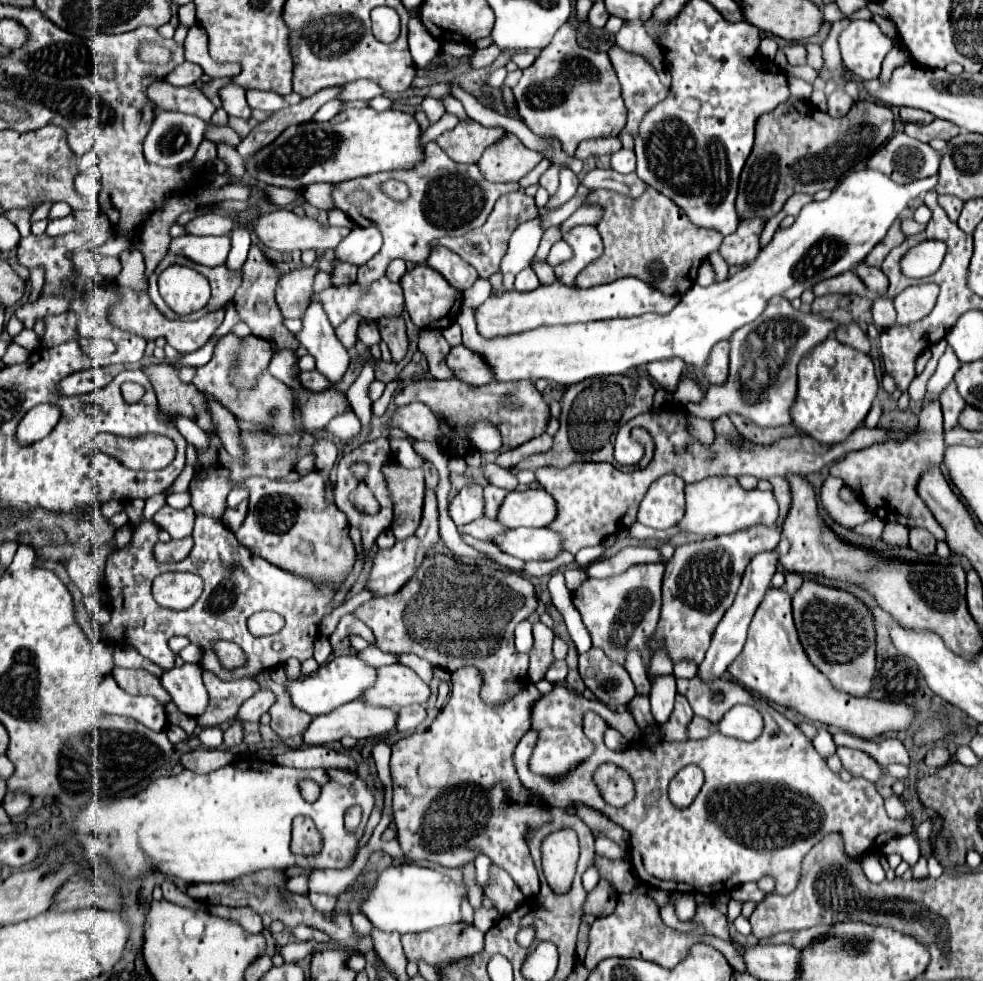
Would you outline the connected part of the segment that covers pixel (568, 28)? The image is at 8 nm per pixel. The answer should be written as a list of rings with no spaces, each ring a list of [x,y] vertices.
[[[570,18],[512,88],[524,124],[538,136],[558,138],[570,156],[582,140],[618,136],[626,126],[622,88],[608,54],[582,48],[576,42],[576,24],[576,18]]]

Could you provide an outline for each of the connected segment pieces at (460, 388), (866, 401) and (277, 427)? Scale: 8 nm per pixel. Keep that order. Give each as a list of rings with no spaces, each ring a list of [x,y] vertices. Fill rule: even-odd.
[[[456,378],[452,380],[412,380],[406,382],[404,388],[394,396],[396,406],[406,406],[412,402],[428,404],[438,416],[442,414],[442,448],[446,450],[448,440],[452,442],[452,450],[456,454],[472,450],[468,440],[464,438],[464,430],[468,420],[464,418],[488,418],[494,422],[502,434],[502,450],[518,448],[520,444],[536,438],[546,428],[546,418],[550,414],[548,404],[542,400],[542,394],[534,388],[532,380],[518,380],[518,382],[494,382],[486,386],[470,386]],[[448,426],[456,434],[448,434]]]
[[[830,336],[798,364],[798,394],[790,408],[792,424],[820,444],[844,442],[866,418],[878,392],[872,360]]]
[[[226,334],[216,350],[214,350],[214,356],[212,360],[206,364],[206,366],[200,366],[196,368],[196,376],[192,380],[192,384],[208,394],[208,396],[214,396],[224,408],[228,408],[236,418],[240,420],[248,420],[248,422],[254,422],[254,424],[260,424],[266,428],[268,434],[274,434],[274,436],[288,436],[288,434],[298,434],[298,426],[296,426],[296,420],[294,420],[294,396],[292,396],[292,390],[280,382],[278,378],[274,378],[266,368],[258,374],[254,386],[250,388],[238,388],[234,382],[232,382],[232,374],[238,370],[240,366],[240,348],[242,348],[244,340],[238,338],[236,334]]]

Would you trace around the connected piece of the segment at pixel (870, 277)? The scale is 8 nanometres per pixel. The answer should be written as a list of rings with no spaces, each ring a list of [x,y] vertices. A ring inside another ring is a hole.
[[[858,264],[854,274],[866,284],[866,288],[870,290],[870,296],[880,296],[880,292],[886,292],[886,288],[888,288],[888,278],[884,276],[884,272],[880,268],[874,268],[868,264]]]

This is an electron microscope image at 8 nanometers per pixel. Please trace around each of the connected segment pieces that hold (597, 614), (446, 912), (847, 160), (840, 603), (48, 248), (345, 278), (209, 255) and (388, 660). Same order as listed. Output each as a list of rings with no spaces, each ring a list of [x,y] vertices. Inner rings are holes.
[[[634,564],[618,576],[588,578],[572,594],[574,606],[592,636],[592,644],[602,648],[610,660],[624,664],[626,652],[632,648],[644,648],[644,640],[656,630],[662,576],[664,564]]]
[[[402,864],[402,866],[390,866],[378,876],[372,888],[368,888],[368,894],[362,902],[362,912],[376,928],[384,932],[408,934],[408,932],[424,932],[438,926],[462,922],[460,908],[462,902],[466,900],[468,900],[468,882],[464,880],[464,876],[462,882],[458,884],[450,876],[438,870],[414,864]]]
[[[790,96],[756,122],[756,142],[740,176],[740,192],[736,198],[738,216],[742,220],[754,216],[772,218],[796,192],[816,194],[824,188],[832,190],[848,170],[866,162],[892,132],[894,114],[884,104],[858,100],[852,104],[850,114],[832,118],[828,112]]]
[[[806,580],[792,596],[792,610],[808,660],[832,682],[836,690],[850,696],[866,696],[872,688],[872,676],[876,670],[874,624],[866,606],[848,592]]]
[[[32,234],[20,240],[18,244],[20,264],[24,264],[26,268],[42,264],[46,268],[46,284],[44,284],[46,294],[64,290],[64,286],[72,280],[72,268],[66,254],[76,248],[84,248],[74,244],[76,240],[78,238],[70,238],[70,236],[50,238],[46,234],[42,236]]]
[[[336,264],[334,270],[332,270],[332,282],[334,282],[334,286],[350,284],[352,276],[356,276],[356,270],[358,268],[354,264]]]
[[[186,234],[180,238],[172,238],[170,252],[182,254],[192,262],[204,266],[218,266],[226,262],[230,252],[230,236],[194,236]]]
[[[368,646],[366,650],[358,652],[358,656],[370,664],[370,666],[386,666],[386,664],[392,664],[392,662],[398,662],[398,654],[388,654],[388,652],[382,652],[378,646]]]

